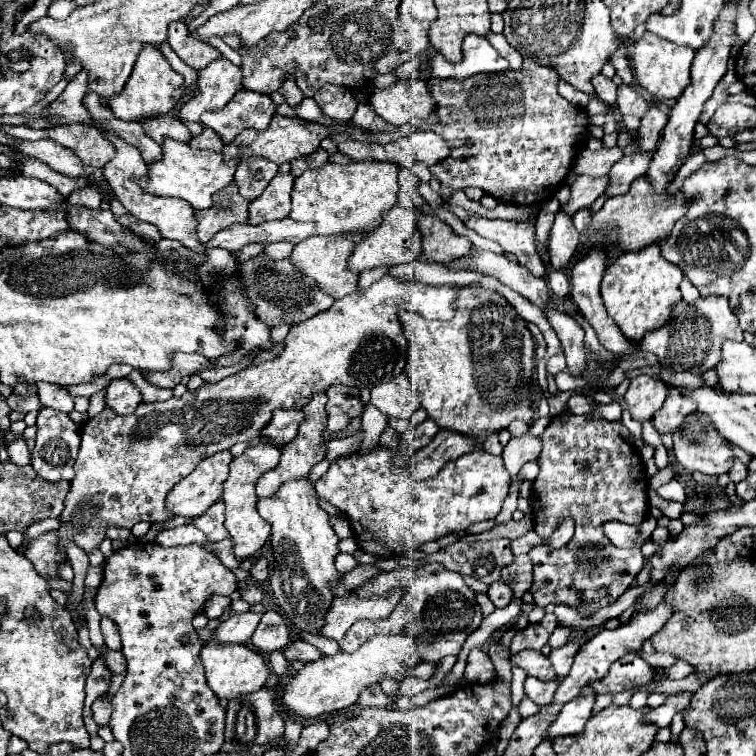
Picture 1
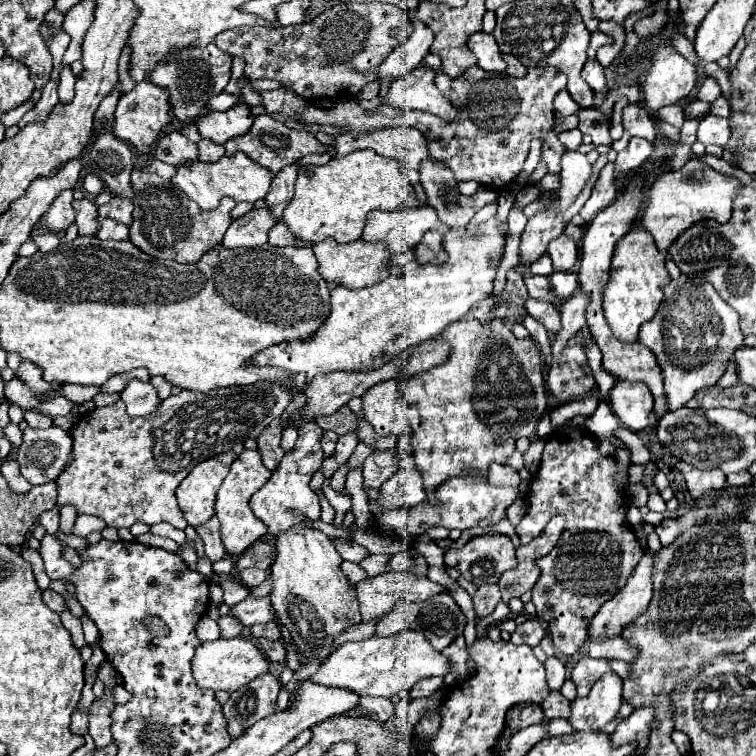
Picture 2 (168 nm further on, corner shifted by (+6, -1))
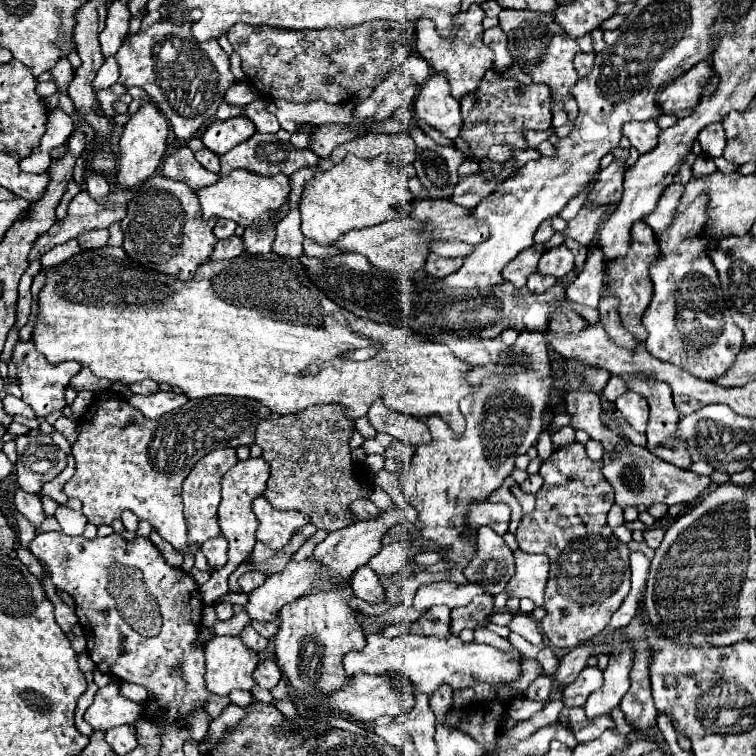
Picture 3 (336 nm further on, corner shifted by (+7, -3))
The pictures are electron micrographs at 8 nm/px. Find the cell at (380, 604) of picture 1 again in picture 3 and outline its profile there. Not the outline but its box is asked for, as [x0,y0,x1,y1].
[415,581,483,611]

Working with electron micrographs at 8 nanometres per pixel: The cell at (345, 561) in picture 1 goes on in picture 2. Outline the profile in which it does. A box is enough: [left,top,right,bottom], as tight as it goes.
[340,561,368,585]

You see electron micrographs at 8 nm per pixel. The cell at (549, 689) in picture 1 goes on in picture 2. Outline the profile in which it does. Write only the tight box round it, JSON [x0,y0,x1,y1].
[540,691,570,719]

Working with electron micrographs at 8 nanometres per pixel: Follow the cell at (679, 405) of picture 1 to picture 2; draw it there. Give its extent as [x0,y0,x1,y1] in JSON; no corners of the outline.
[638,275,744,413]

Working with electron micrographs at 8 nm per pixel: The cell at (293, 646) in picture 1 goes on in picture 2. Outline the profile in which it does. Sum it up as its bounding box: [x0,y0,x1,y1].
[260,639,286,663]

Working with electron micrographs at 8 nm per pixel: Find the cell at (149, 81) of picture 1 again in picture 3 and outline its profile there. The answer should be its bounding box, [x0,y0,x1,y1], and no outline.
[117,103,167,189]

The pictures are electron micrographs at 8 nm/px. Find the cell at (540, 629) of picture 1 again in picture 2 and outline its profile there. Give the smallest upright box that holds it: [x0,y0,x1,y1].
[510,619,546,647]

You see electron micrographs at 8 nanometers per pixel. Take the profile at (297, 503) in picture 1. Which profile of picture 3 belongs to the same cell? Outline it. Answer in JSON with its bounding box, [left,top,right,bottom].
[273,587,365,703]

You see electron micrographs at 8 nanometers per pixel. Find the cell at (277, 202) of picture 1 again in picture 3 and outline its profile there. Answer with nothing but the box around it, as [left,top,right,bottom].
[209,237,243,261]

